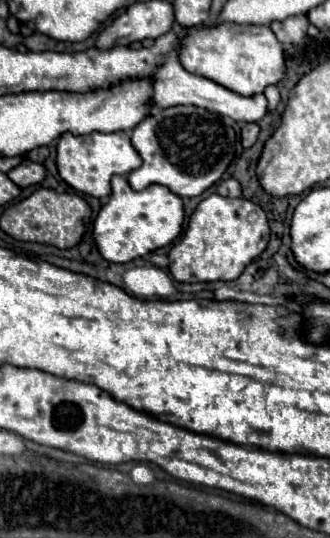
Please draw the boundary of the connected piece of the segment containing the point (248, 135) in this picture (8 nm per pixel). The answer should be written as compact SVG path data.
M244 123L244 125L240 127L240 141L242 141L242 145L244 145L244 147L252 147L252 145L256 143L258 131L260 131L258 123Z

